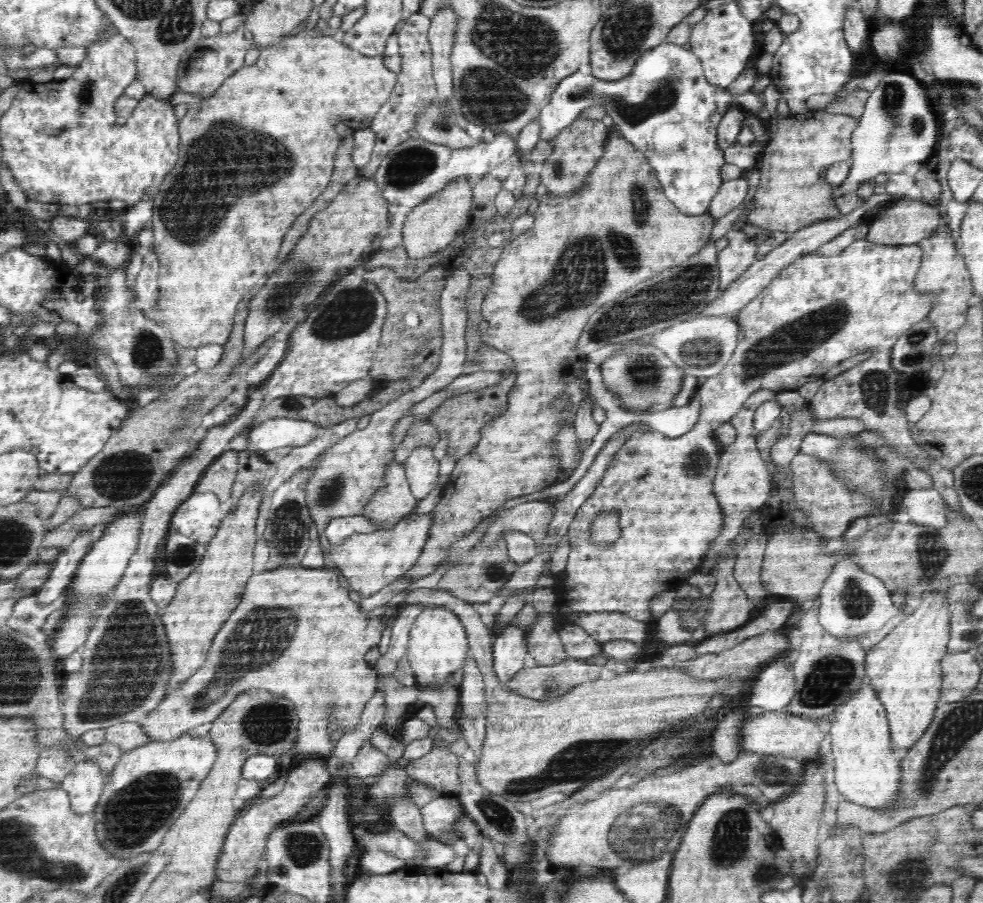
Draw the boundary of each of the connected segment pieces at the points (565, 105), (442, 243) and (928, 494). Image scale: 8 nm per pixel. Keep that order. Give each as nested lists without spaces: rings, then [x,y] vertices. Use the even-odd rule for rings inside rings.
[[[660,44],[652,51],[644,52],[634,64],[630,74],[620,80],[603,81],[592,76],[588,67],[582,67],[578,72],[560,80],[556,90],[552,92],[550,102],[541,110],[539,122],[541,140],[554,140],[564,128],[568,128],[579,114],[592,108],[602,106],[606,114],[612,118],[614,128],[633,147],[646,154],[650,166],[654,168],[664,194],[675,207],[686,215],[699,215],[709,210],[711,200],[719,192],[723,183],[721,168],[725,163],[723,150],[717,145],[717,128],[722,117],[730,106],[737,106],[744,112],[757,115],[764,108],[763,93],[751,91],[732,96],[727,88],[710,84],[703,73],[703,66],[695,52],[687,45]]]
[[[470,176],[454,178],[443,192],[424,200],[422,204],[412,208],[411,212],[406,215],[402,228],[402,245],[412,260],[422,260],[422,258],[434,256],[434,254],[446,250],[446,246],[456,240],[462,226],[470,220],[473,190],[469,180]]]
[[[907,489],[899,499],[916,524],[934,528],[946,524],[948,507],[936,489]]]

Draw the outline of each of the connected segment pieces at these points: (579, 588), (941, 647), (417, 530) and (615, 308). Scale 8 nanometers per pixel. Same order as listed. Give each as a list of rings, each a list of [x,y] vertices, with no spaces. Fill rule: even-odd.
[[[860,239],[839,255],[806,254],[777,273],[754,300],[740,309],[736,321],[744,339],[738,342],[731,359],[720,374],[706,377],[699,386],[702,407],[698,423],[679,437],[669,437],[658,431],[646,434],[636,432],[616,452],[594,492],[576,511],[566,535],[572,546],[568,566],[564,570],[566,580],[560,586],[558,582],[552,586],[558,600],[556,606],[568,606],[572,612],[586,614],[622,612],[640,622],[652,620],[652,596],[680,588],[686,578],[698,570],[710,544],[722,534],[722,509],[713,486],[724,448],[714,438],[714,432],[738,415],[751,394],[760,390],[774,393],[799,390],[804,384],[823,377],[846,358],[864,352],[890,351],[901,334],[927,318],[935,301],[933,294],[915,291],[915,278],[922,255],[922,249],[917,244],[892,246]],[[608,510],[617,510],[622,534],[620,540],[612,542],[610,546],[596,548],[596,544],[590,540],[590,524],[598,514]]]
[[[944,592],[928,594],[922,600],[922,606],[918,606],[910,618],[894,628],[866,656],[870,680],[888,714],[894,752],[910,750],[934,720],[942,682],[940,660],[946,656],[946,644],[950,638],[948,602],[944,602],[942,596]]]
[[[415,511],[400,518],[400,522],[390,530],[373,534],[356,534],[346,538],[344,544],[331,546],[329,560],[342,572],[349,582],[350,591],[356,592],[362,598],[370,598],[382,590],[384,586],[396,582],[400,576],[416,564],[426,539],[430,535],[433,512],[417,516]]]
[[[754,200],[749,203],[742,203],[740,206],[728,212],[727,215],[721,216],[714,223],[712,234],[708,244],[690,256],[686,262],[678,264],[662,274],[652,277],[652,280],[646,280],[638,284],[636,288],[630,288],[624,296],[604,304],[604,308],[599,308],[594,316],[589,318],[587,325],[584,327],[582,336],[578,337],[575,352],[577,354],[588,355],[594,350],[600,350],[603,346],[624,342],[624,340],[634,340],[650,336],[666,330],[678,322],[692,319],[700,315],[700,312],[722,294],[720,290],[719,268],[717,265],[718,251],[714,246],[714,241],[731,230],[732,226],[740,220],[747,220],[750,210],[754,208]]]

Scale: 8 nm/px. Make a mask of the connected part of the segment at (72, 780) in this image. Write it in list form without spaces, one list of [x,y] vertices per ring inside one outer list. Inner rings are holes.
[[[82,759],[60,786],[68,793],[72,812],[92,815],[103,793],[105,777],[95,762]]]

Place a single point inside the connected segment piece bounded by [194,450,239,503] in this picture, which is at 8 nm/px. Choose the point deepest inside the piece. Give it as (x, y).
(219, 478)

